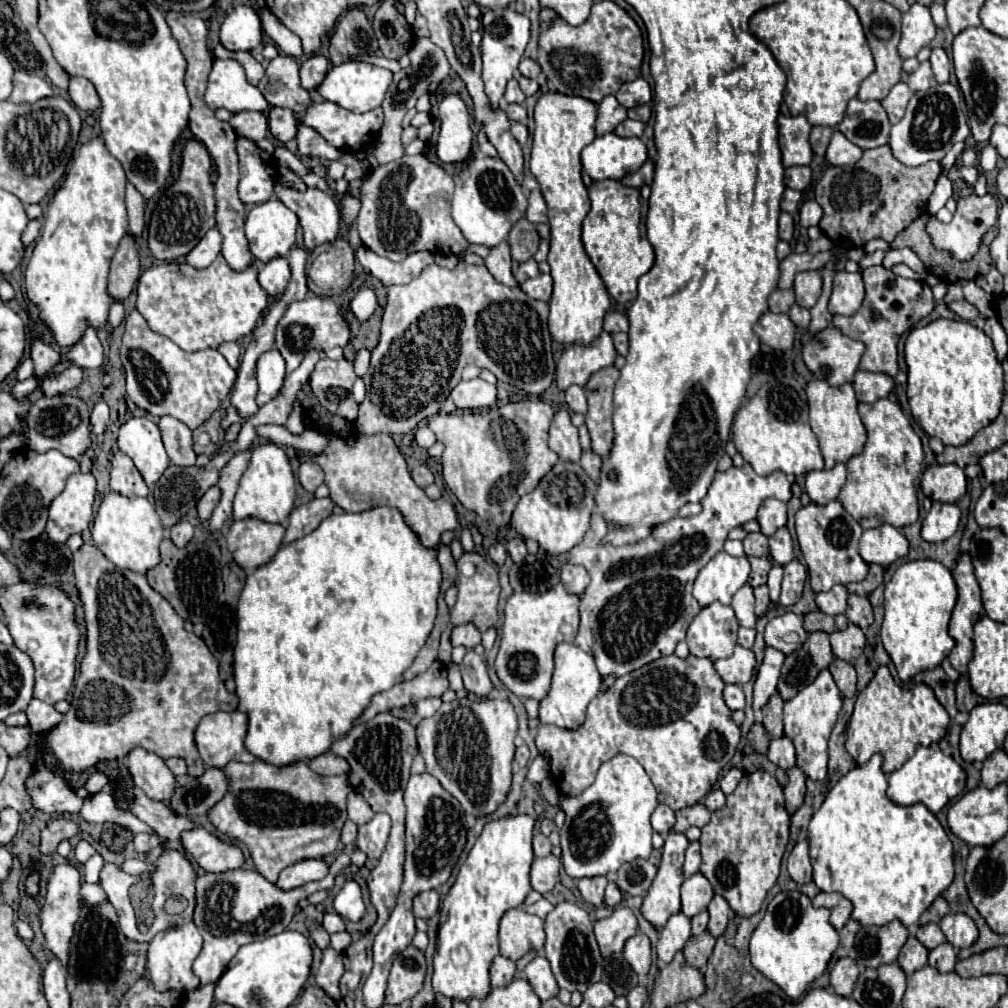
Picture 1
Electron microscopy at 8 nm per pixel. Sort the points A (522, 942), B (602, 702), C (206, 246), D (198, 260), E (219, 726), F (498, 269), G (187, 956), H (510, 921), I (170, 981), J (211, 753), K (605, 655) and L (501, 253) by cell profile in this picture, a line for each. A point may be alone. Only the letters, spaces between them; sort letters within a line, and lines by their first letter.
A H
B
C D
E J
F L
G I
K

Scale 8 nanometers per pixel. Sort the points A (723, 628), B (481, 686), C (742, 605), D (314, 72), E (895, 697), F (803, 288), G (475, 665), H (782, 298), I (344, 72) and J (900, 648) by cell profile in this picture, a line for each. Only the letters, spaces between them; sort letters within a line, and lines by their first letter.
A
B G
C
D
E
F
H
I
J

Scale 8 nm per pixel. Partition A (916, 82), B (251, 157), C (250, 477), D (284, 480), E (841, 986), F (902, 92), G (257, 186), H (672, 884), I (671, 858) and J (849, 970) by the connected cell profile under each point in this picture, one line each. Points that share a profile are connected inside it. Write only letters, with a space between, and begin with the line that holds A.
A
B G
C D
E J
F
H I

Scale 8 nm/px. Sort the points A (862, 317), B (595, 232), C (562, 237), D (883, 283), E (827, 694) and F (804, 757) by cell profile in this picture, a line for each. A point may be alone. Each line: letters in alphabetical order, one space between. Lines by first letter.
A D
B
C
E F

